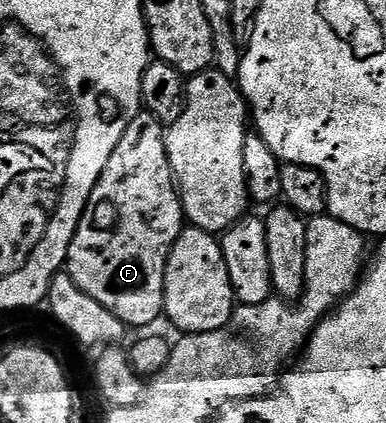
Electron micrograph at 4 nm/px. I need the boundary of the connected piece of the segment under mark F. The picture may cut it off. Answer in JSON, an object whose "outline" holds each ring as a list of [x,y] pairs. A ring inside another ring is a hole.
{"outline":[[[139,111],[132,119],[132,123],[128,123],[128,131],[124,131],[124,139],[120,139],[120,143],[116,143],[116,151],[112,151],[112,159],[108,159],[108,167],[104,167],[104,175],[100,175],[100,183],[96,183],[96,191],[92,191],[92,195],[88,199],[88,207],[80,219],[80,227],[72,239],[72,247],[66,256],[65,272],[69,273],[80,291],[86,292],[96,303],[102,304],[112,315],[118,316],[127,327],[150,325],[157,317],[161,318],[163,316],[166,307],[164,303],[164,279],[166,278],[166,268],[170,258],[170,248],[174,246],[176,239],[184,228],[182,198],[170,166],[170,156],[166,146],[167,132],[167,126],[163,125],[160,119],[156,119],[151,113],[145,111]]]}

